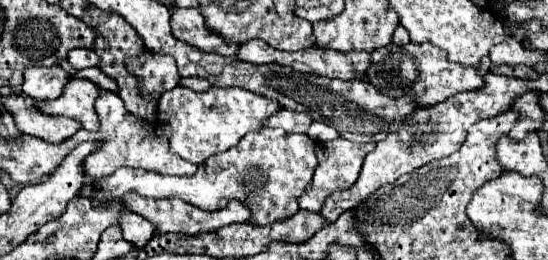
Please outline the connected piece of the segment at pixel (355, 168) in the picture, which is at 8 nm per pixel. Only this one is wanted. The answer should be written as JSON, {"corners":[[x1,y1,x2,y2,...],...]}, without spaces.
{"corners":[[342,137,334,139,334,141,326,141,326,143,316,143,316,157,318,157,318,167,314,171,314,179,312,185,306,189,306,193,298,199,300,209,306,211,318,211,324,205,324,199,328,195,332,195,334,191,344,191,348,187,352,187,360,175,362,169,362,161,364,157,374,149,374,143,352,143,346,141]]}

